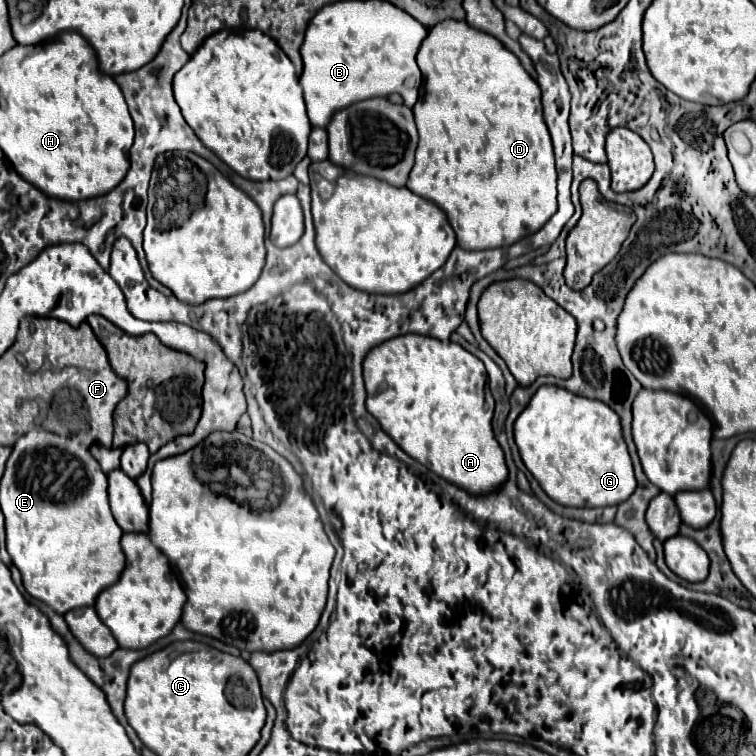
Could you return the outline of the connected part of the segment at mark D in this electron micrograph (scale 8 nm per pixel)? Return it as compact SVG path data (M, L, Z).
M444 20L442 24L436 24L426 40L420 46L418 52L418 68L424 76L424 94L418 98L414 104L414 118L416 127L420 134L420 142L416 148L416 162L414 168L408 176L406 188L430 202L434 202L438 208L442 208L450 220L450 226L456 232L458 246L464 250L490 250L490 248L500 248L500 246L510 246L518 242L522 236L528 232L534 234L540 230L556 212L556 168L554 168L554 152L552 152L552 140L548 134L548 128L542 118L542 104L540 104L540 86L528 76L528 72L518 64L518 58L502 48L498 40L494 40L486 32L478 32L476 28L470 28L464 20Z

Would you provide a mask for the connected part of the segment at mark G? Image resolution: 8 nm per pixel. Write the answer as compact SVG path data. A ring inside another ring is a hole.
M542 386L518 416L514 438L526 468L544 492L562 506L616 506L636 490L620 418L608 404L566 392L558 386Z

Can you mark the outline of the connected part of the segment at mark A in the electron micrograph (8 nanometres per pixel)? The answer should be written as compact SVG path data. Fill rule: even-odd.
M422 334L396 336L368 352L364 360L364 384L368 392L366 410L408 456L474 496L492 494L506 484L508 466L492 432L492 408L486 406L486 370L484 364L460 344Z

